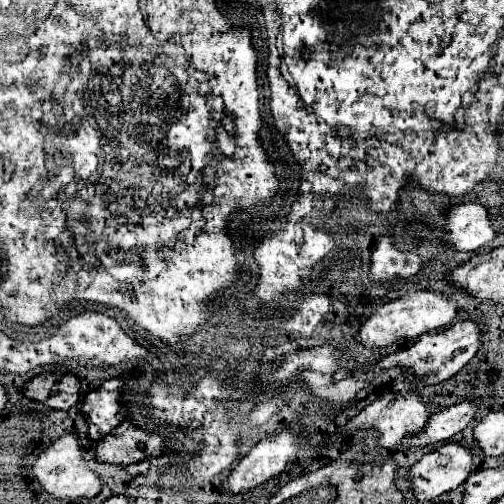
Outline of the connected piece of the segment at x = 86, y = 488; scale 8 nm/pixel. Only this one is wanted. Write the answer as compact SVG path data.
M65 434L59 440L55 440L51 446L43 448L41 454L37 456L33 468L31 468L31 478L41 486L43 492L47 492L53 498L71 498L71 500L79 500L79 498L93 498L99 494L101 490L101 478L91 472L87 468L87 462L81 454L81 446L77 444L77 436L75 434Z

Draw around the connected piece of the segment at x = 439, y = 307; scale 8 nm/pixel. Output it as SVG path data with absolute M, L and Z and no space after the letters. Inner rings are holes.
M417 290L411 294L405 294L397 300L389 300L387 304L375 308L371 316L365 320L365 324L359 328L355 340L365 346L365 348L389 348L397 342L407 342L407 340L417 340L421 334L437 330L445 324L449 324L457 316L455 302L443 294L435 294L429 290Z

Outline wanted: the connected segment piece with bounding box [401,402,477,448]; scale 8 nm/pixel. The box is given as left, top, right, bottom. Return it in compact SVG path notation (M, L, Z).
M459 402L455 406L449 406L441 412L435 412L429 416L427 424L419 434L409 434L401 440L403 448L425 448L435 442L449 440L453 434L461 432L477 412L475 402Z

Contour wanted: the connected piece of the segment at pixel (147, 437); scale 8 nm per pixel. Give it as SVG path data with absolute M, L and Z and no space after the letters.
M131 420L121 422L111 434L95 446L95 460L115 466L129 466L147 458L161 456L165 440L145 428L137 428Z

